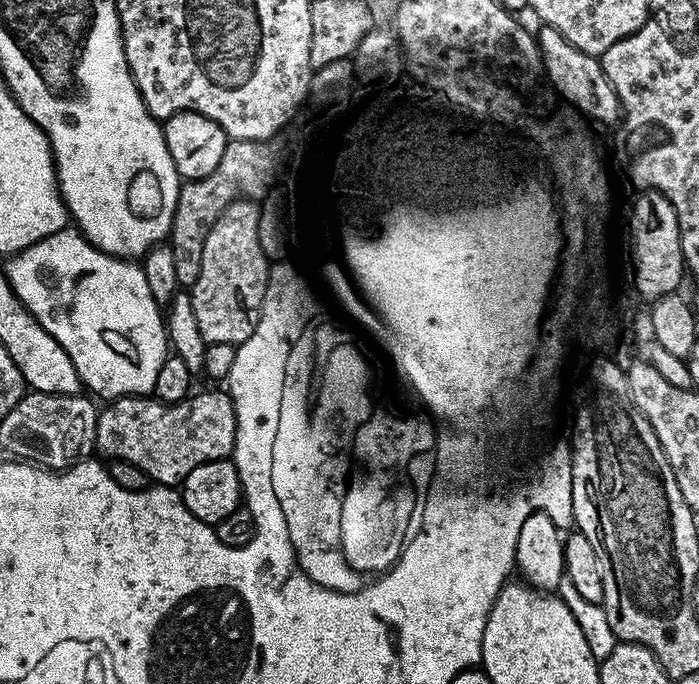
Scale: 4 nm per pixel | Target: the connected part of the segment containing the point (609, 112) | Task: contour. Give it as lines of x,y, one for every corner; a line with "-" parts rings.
547,26
541,29
541,32
538,32
540,59
544,62
544,71
547,72
548,80
552,83
553,93
559,99
561,96
568,103
565,105
581,112
593,122
599,122
601,125
602,123
619,125
622,115
620,99
610,78
606,78
599,59
575,48
558,30

